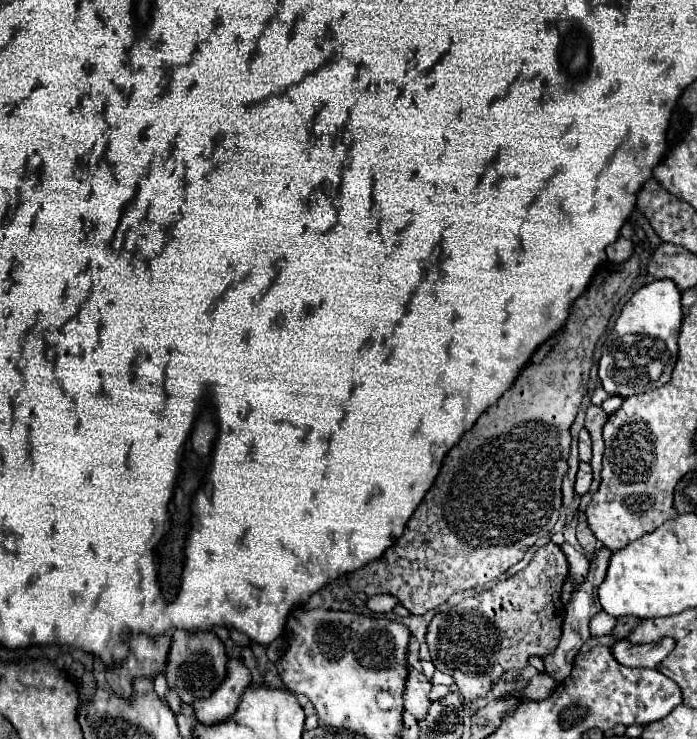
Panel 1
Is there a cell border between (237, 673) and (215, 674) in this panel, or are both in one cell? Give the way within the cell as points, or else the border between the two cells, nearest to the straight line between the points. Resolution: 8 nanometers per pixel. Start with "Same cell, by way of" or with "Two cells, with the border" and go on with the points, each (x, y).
Two cells, with the border (193, 705), (194, 701), (207, 699), (218, 690), (218, 687), (222, 686), (222, 683), (226, 680), (229, 659)

